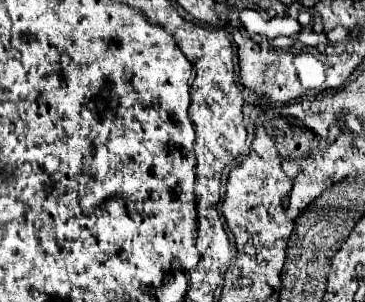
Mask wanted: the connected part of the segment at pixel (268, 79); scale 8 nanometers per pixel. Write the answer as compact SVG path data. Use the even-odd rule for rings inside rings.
M232 27L232 31L236 35L236 45L240 45L240 77L246 87L250 87L256 93L268 95L272 101L280 101L280 103L290 103L292 99L306 95L300 81L296 83L298 75L292 71L294 67L288 67L292 65L292 57L272 57L272 49L268 49L270 53L266 53L266 47L264 49L262 45L258 47L258 43L254 43L250 35L240 27ZM258 49L262 49L262 53Z

